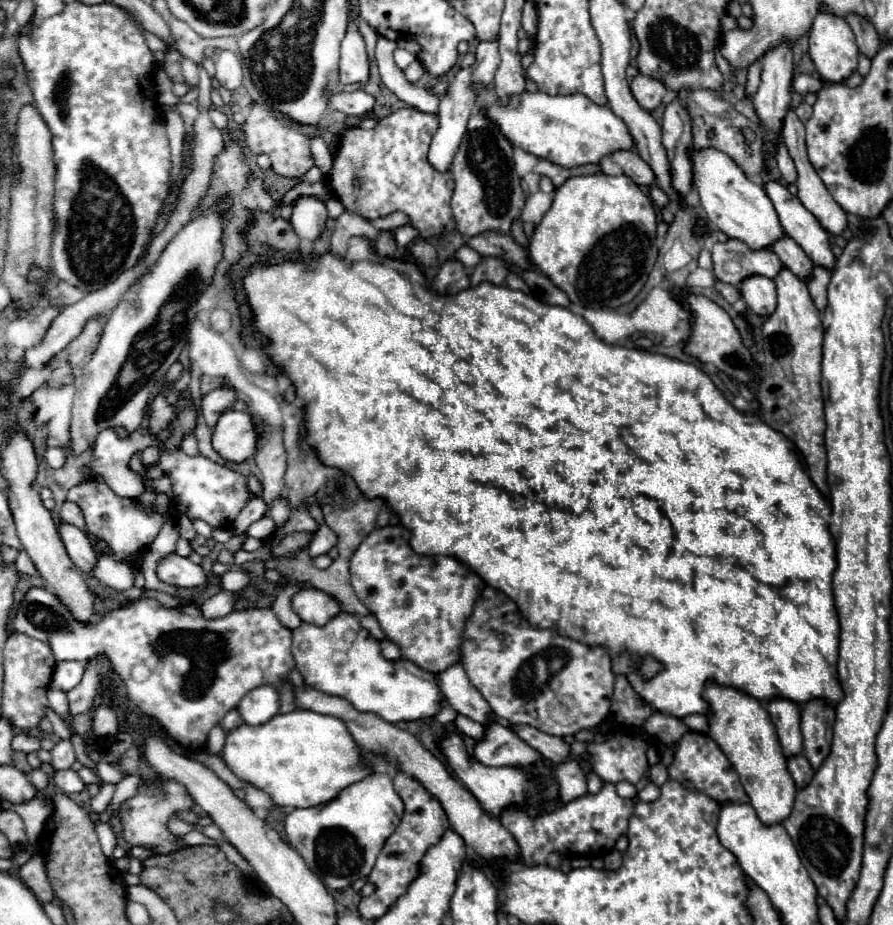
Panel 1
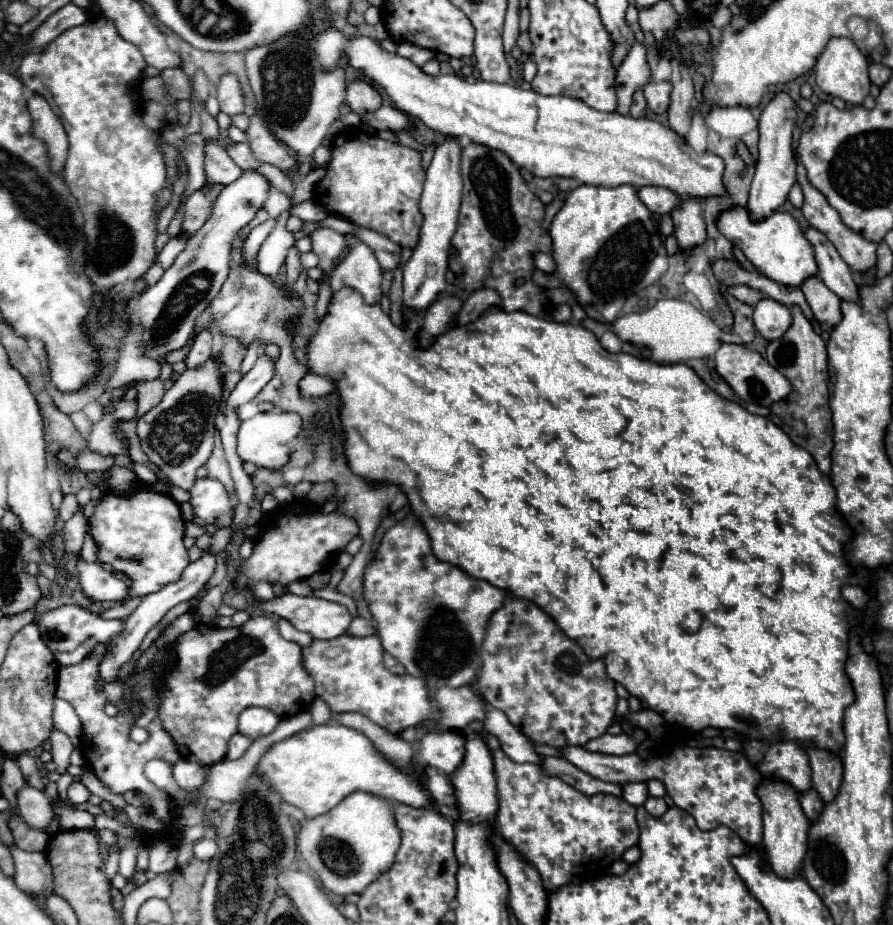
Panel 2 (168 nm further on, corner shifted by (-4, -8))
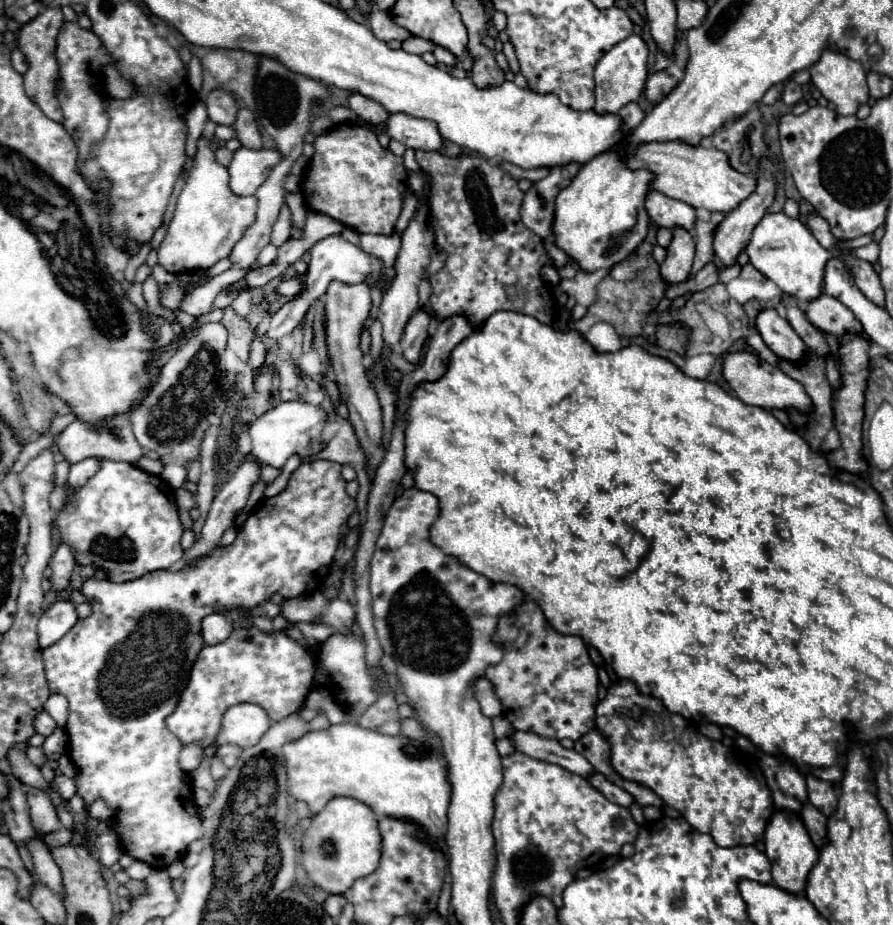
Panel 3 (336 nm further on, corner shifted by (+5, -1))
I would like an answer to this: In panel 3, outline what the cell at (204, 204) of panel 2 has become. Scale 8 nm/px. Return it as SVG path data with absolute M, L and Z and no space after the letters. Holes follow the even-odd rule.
M198 139L194 167L178 197L166 237L158 247L158 263L174 275L184 271L204 271L230 255L232 247L240 241L252 221L256 221L256 197L240 197L232 193L228 169L216 161L208 141Z

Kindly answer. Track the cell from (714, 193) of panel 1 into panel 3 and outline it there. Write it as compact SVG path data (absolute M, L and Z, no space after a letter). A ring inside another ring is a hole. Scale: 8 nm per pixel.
M770 213L756 225L746 253L750 257L750 263L762 275L774 281L782 289L782 293L792 295L800 303L814 301L822 295L824 269L826 263L834 257L816 241L812 231L802 221L790 219L784 213Z

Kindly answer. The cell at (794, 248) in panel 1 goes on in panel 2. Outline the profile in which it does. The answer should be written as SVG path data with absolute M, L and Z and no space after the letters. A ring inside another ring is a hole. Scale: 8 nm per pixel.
M809 276L807 280L803 280L801 290L815 318L821 322L821 328L831 330L841 320L841 310L839 310L841 298L833 294L817 276Z

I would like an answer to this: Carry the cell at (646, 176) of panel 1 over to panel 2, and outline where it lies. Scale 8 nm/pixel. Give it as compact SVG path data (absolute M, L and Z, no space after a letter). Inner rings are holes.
M639 188L637 194L643 204L655 214L669 214L679 204L679 196L667 188Z

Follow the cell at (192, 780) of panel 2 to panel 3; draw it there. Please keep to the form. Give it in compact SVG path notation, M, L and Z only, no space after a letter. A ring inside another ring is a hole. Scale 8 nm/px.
M198 743L184 745L184 749L180 751L180 767L182 767L186 773L194 771L194 769L200 765L200 761L202 761L204 753L206 753L206 749L204 749L204 747L200 747Z

